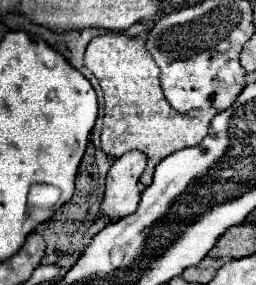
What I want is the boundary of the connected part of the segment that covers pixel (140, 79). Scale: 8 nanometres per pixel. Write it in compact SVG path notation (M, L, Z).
M105 33L99 37L93 37L85 49L85 65L93 71L93 75L99 79L99 85L103 89L105 95L105 117L103 117L103 133L101 133L101 149L109 155L109 157L121 157L125 151L143 151L147 155L147 167L141 175L141 183L143 185L151 185L153 179L153 169L155 165L165 159L167 155L185 149L185 147L193 147L199 145L203 141L203 137L207 135L209 129L209 121L217 115L215 109L207 109L207 111L191 111L191 113L179 113L175 111L169 101L165 99L161 85L159 85L159 67L157 63L153 63L153 57L147 55L145 49L145 41L147 35L141 37L127 37L123 33Z

